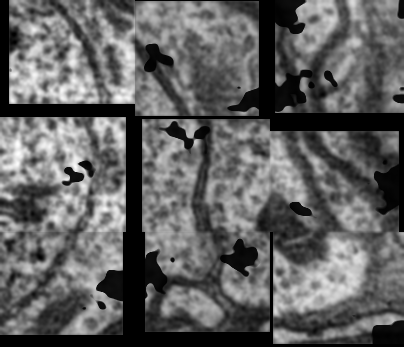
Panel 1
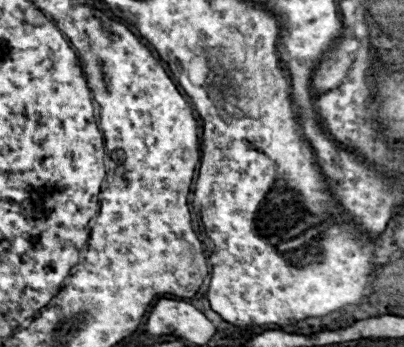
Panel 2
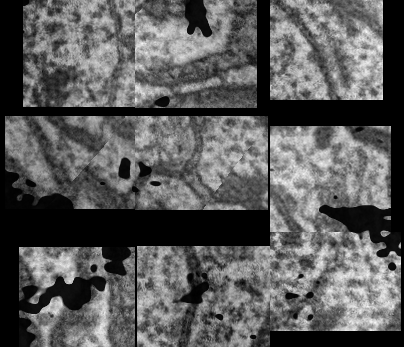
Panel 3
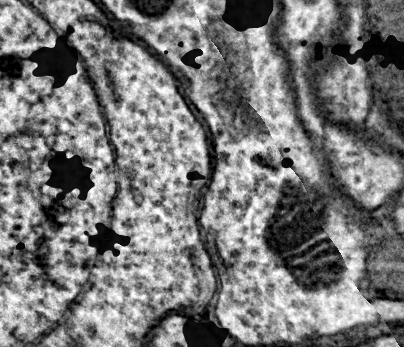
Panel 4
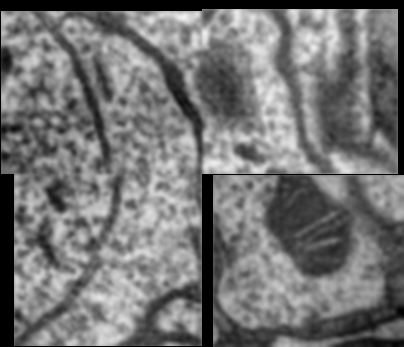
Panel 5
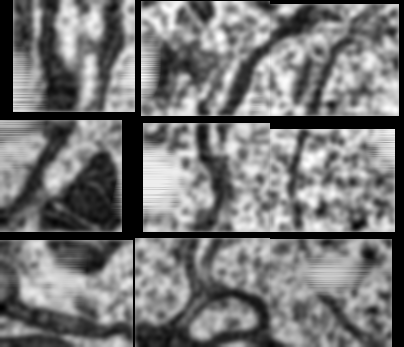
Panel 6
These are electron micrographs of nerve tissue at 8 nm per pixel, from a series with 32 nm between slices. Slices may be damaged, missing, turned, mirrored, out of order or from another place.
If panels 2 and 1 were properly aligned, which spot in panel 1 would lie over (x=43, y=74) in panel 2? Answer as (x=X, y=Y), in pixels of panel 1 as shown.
(x=51, y=62)

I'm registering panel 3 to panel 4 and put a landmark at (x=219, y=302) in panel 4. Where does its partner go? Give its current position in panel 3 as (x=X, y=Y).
(x=199, y=159)

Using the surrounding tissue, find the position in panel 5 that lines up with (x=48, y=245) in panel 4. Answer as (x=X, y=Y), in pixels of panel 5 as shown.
(x=52, y=226)

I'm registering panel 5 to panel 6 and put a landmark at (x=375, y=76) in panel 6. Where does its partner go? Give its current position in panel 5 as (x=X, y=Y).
(x=29, y=73)

